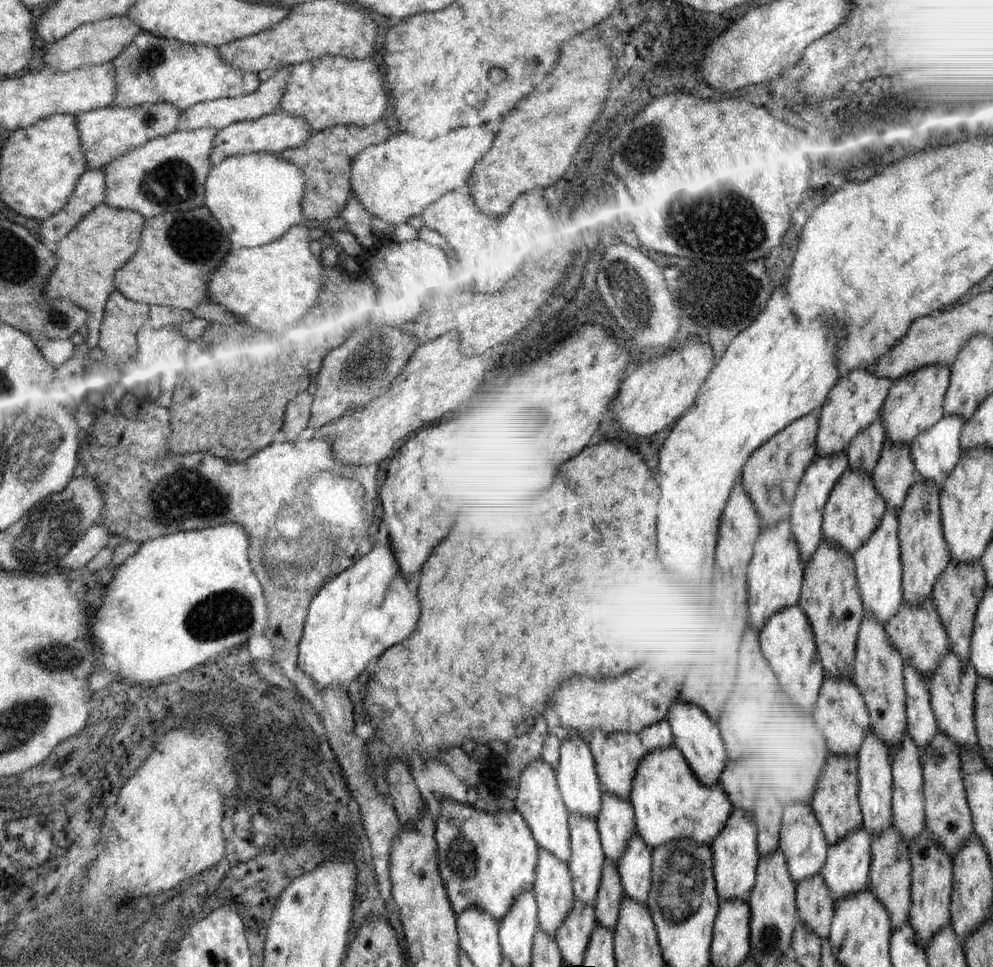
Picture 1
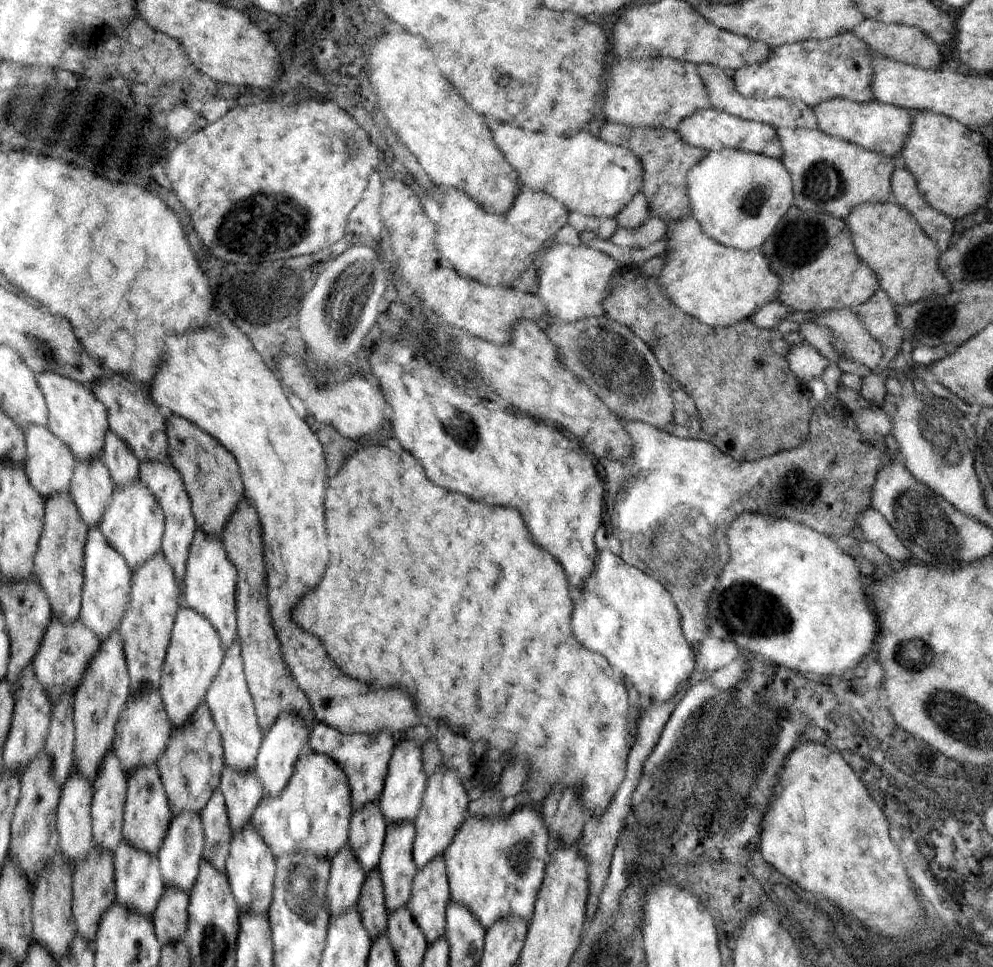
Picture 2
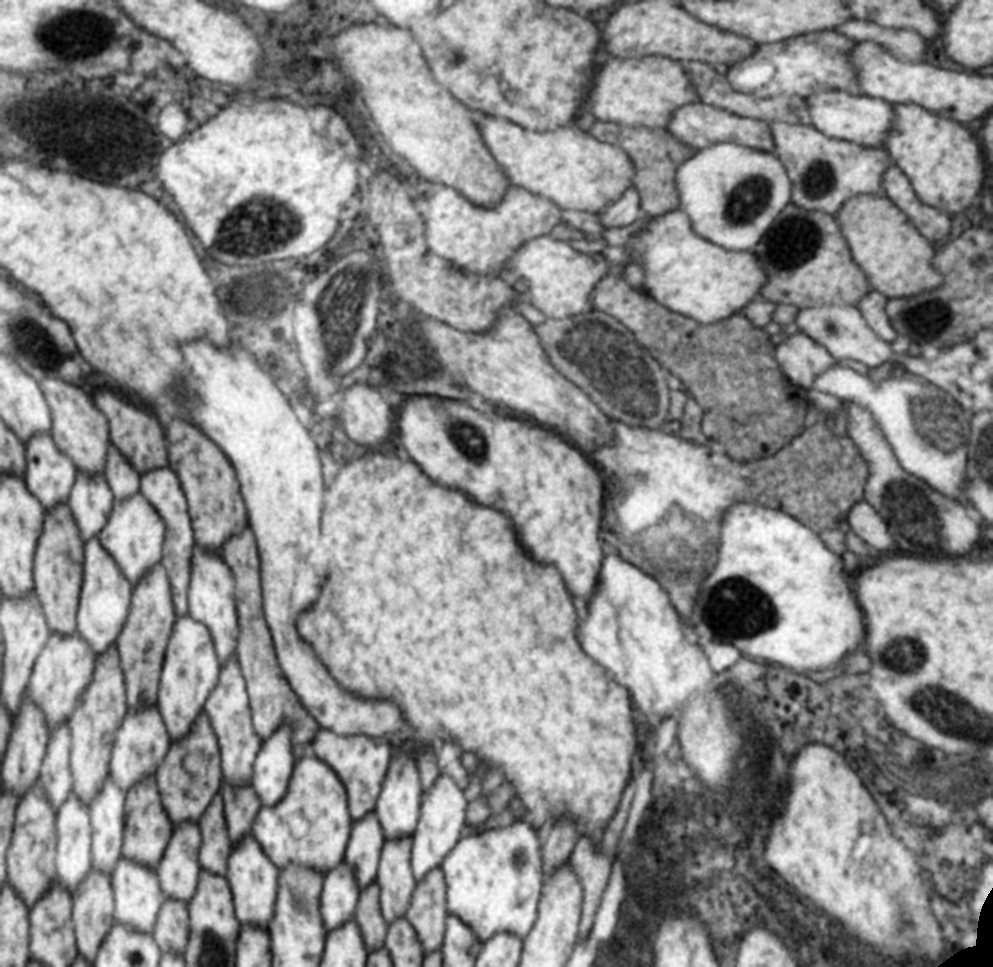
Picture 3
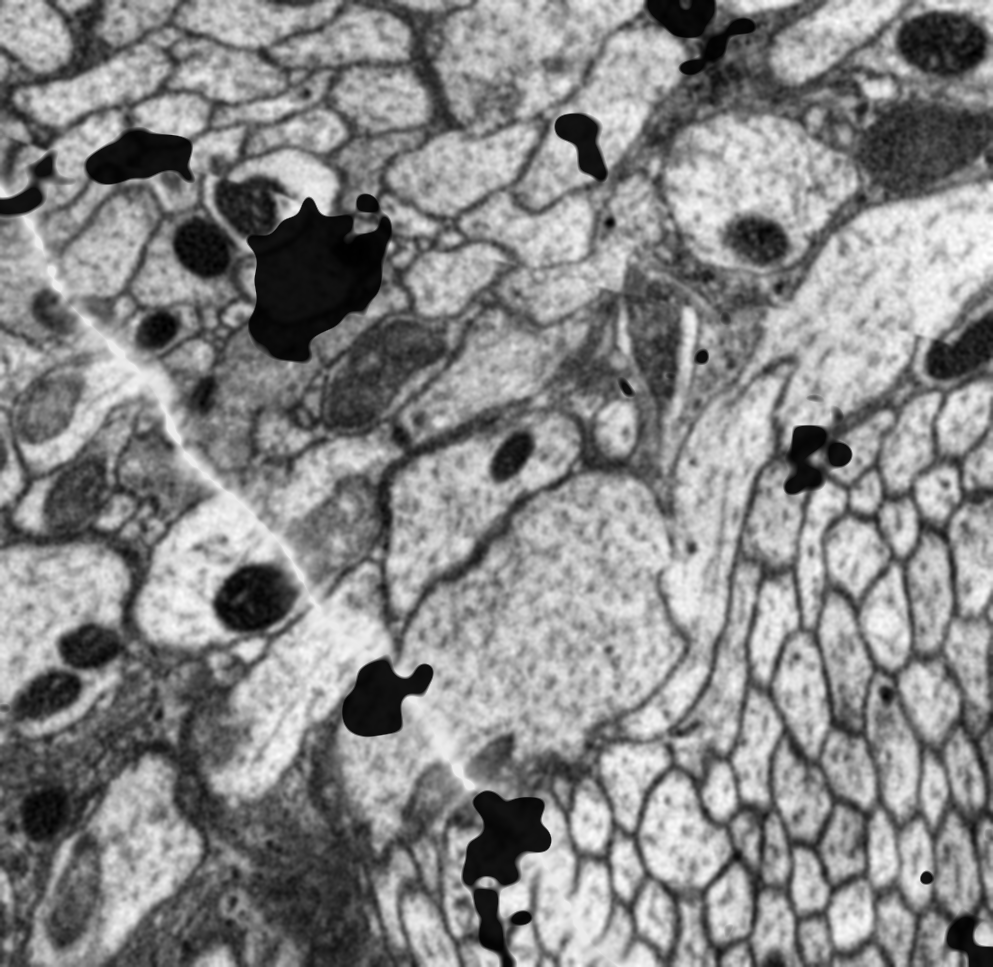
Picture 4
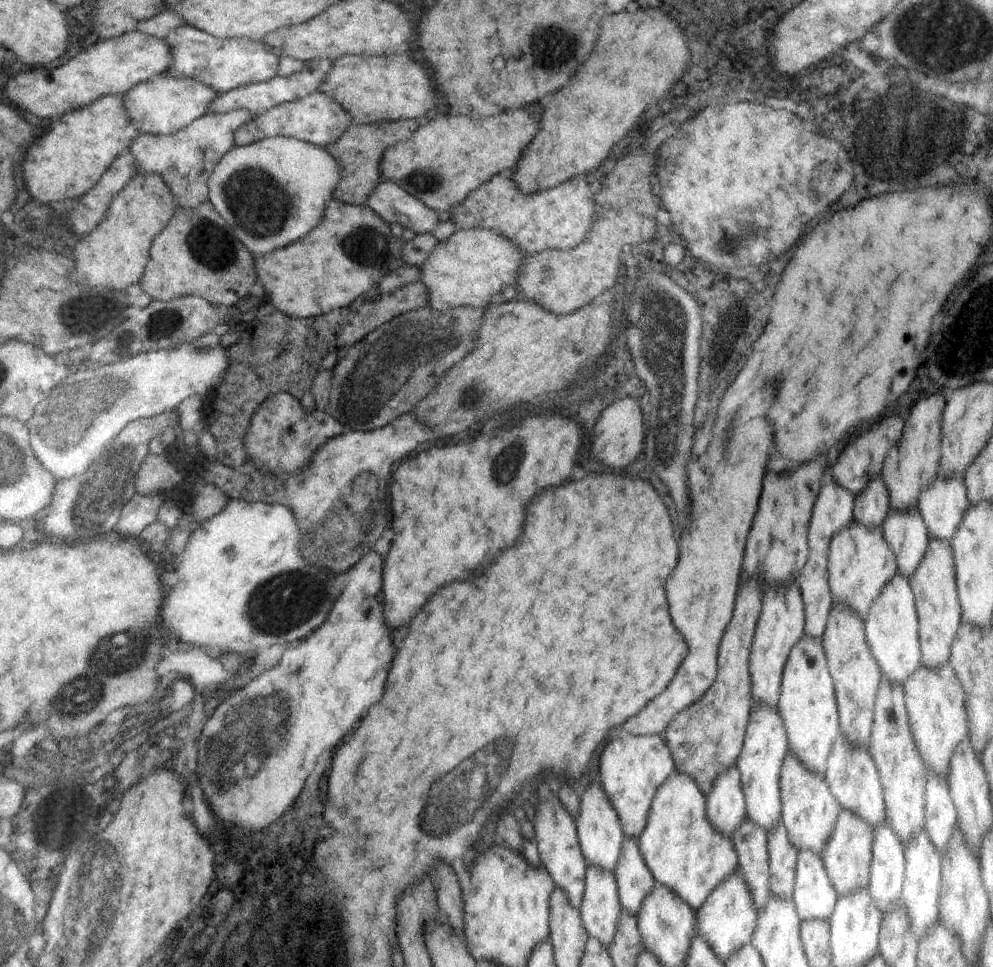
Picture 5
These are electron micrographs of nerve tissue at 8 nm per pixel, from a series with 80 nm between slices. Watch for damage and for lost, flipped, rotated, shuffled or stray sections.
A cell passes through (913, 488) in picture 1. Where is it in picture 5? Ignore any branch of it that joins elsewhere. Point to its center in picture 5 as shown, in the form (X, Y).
(939, 619)

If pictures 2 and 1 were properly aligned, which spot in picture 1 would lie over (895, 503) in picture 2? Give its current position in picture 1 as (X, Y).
(89, 505)

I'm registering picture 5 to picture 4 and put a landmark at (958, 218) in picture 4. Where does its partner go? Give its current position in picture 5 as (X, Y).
(943, 209)

